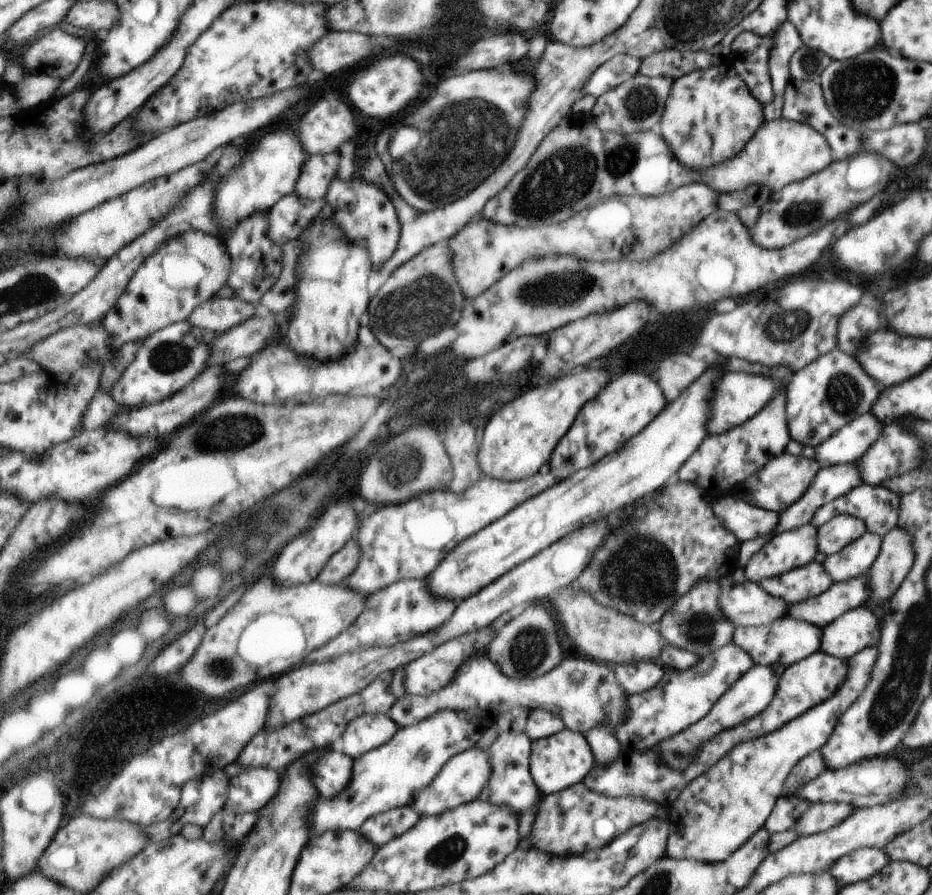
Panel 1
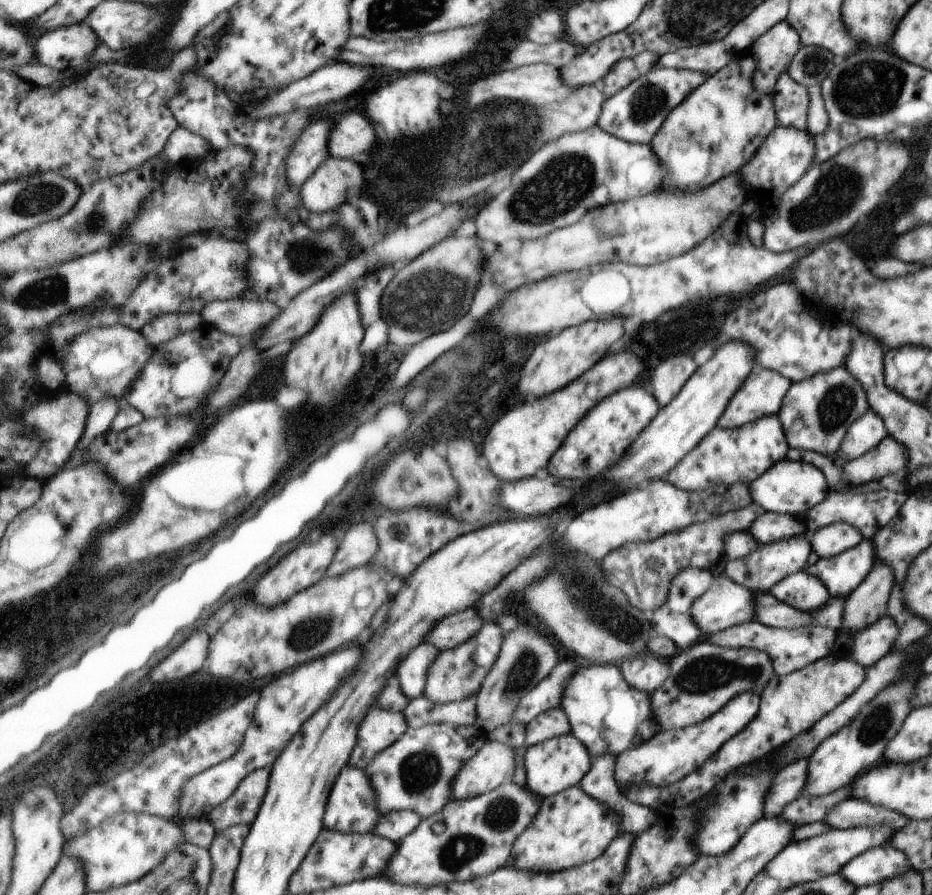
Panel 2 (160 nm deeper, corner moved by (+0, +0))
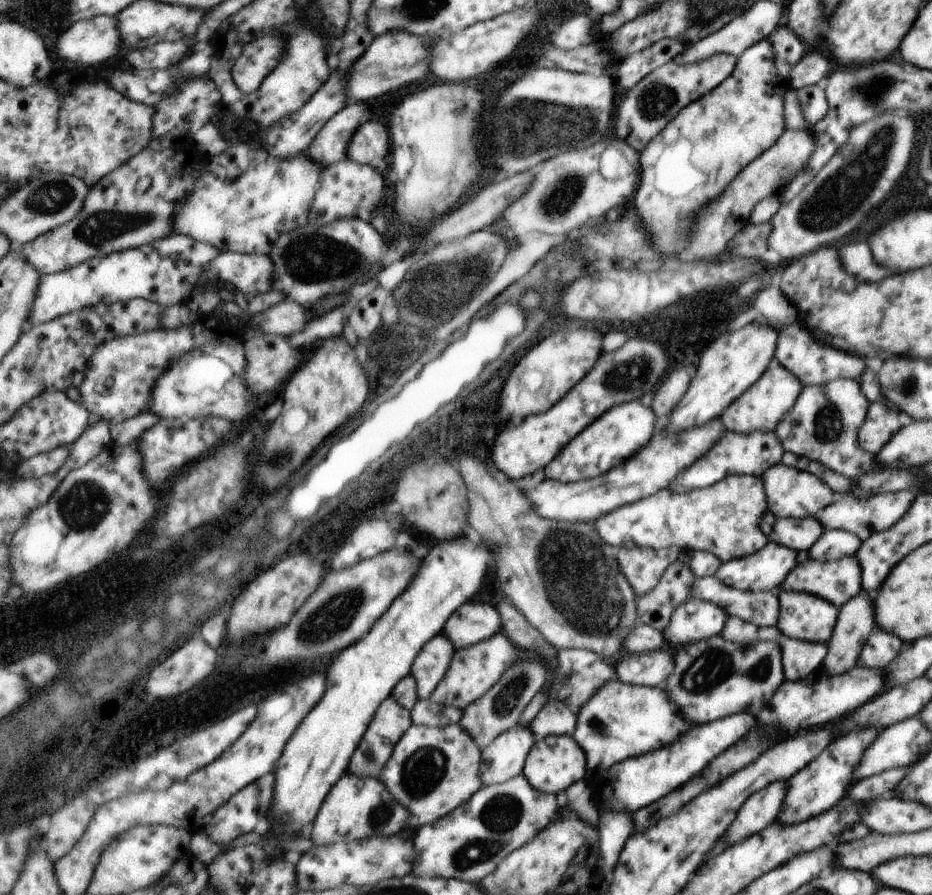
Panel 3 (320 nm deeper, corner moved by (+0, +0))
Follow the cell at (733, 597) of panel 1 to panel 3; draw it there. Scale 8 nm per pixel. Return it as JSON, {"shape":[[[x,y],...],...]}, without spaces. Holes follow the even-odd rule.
{"shape":[[[689,597],[671,614],[667,629],[661,631],[662,638],[671,646],[683,646],[719,636],[727,618],[723,608]]]}

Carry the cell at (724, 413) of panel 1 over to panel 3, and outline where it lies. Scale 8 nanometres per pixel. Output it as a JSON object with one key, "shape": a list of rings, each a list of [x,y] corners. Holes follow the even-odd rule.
{"shape":[[[773,357],[762,376],[721,414],[719,420],[727,431],[733,431],[737,434],[746,435],[755,431],[773,431],[779,422],[789,414],[789,410],[802,390],[802,385],[801,380],[796,375],[791,374],[790,370],[781,366]]]}

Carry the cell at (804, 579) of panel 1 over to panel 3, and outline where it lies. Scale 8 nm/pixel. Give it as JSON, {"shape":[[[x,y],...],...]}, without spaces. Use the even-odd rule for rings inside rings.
{"shape":[[[801,591],[776,594],[779,603],[774,624],[787,638],[807,642],[827,642],[837,624],[838,607],[817,595]]]}

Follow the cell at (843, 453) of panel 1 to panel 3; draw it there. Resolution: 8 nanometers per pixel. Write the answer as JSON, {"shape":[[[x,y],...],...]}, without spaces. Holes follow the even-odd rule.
{"shape":[[[872,402],[866,420],[858,430],[858,443],[863,450],[876,455],[886,442],[902,428],[905,419],[888,402]]]}

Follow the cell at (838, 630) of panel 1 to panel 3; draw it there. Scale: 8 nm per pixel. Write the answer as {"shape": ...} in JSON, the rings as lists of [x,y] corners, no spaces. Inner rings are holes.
{"shape":[[[875,626],[875,632],[871,632],[867,637],[867,642],[862,646],[859,653],[857,666],[871,666],[871,668],[881,668],[883,670],[895,657],[898,656],[899,649],[902,648],[900,638],[895,638],[887,634],[885,630],[879,630]]]}

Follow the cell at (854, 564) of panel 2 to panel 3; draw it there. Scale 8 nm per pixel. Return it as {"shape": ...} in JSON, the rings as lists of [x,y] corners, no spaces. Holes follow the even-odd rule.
{"shape":[[[854,556],[827,562],[814,561],[808,558],[800,564],[796,564],[790,570],[778,589],[783,591],[801,591],[810,595],[817,595],[836,607],[840,607],[862,590],[861,578],[861,566],[859,566],[859,562],[855,560]]]}

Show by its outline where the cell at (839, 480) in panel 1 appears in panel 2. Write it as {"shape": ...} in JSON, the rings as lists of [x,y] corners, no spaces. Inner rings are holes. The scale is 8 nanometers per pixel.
{"shape":[[[887,436],[874,449],[845,462],[841,466],[842,478],[845,484],[856,486],[863,482],[881,480],[887,474],[903,474],[906,472],[905,452],[901,444]]]}

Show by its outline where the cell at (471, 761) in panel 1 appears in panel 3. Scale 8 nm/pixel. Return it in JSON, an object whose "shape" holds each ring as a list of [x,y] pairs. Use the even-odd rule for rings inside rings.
{"shape":[[[519,724],[500,734],[482,750],[482,779],[485,785],[498,785],[524,774],[527,751],[535,738],[530,728]]]}

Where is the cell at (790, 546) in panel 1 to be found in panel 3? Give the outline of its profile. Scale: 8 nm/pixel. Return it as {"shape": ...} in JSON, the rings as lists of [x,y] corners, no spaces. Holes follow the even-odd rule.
{"shape":[[[768,540],[757,553],[750,554],[749,557],[722,562],[715,571],[714,577],[725,586],[740,591],[769,591],[776,595],[787,574],[797,564],[795,562],[796,553],[790,547]]]}

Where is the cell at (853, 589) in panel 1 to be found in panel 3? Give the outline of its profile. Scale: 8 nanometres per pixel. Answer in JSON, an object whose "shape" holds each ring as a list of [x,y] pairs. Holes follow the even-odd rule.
{"shape":[[[697,576],[689,597],[713,603],[723,608],[729,617],[740,618],[758,627],[773,627],[777,622],[778,598],[769,591],[740,591],[725,586],[714,576]]]}

